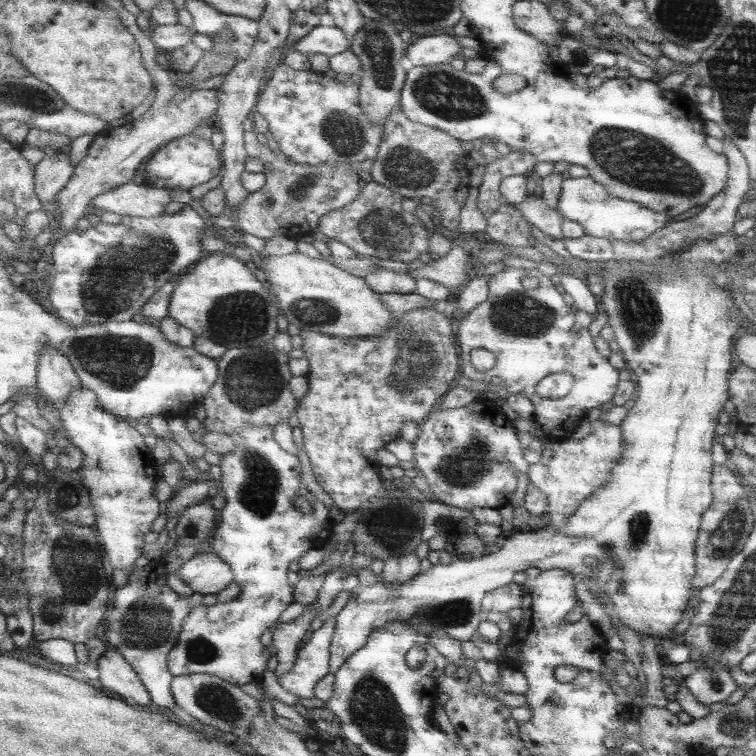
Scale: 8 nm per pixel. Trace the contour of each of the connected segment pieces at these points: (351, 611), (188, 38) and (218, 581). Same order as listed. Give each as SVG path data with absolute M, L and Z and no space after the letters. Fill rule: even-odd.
M729 230L727 234L719 234L709 240L695 240L683 246L679 252L665 256L665 260L653 262L653 266L645 262L603 262L593 266L567 256L567 270L573 270L579 276L585 276L589 282L599 282L603 286L603 294L599 298L607 314L607 326L615 332L615 340L627 358L625 364L635 374L639 386L637 404L629 410L621 426L627 440L625 460L621 460L617 470L613 470L609 486L583 502L565 526L547 526L539 532L527 528L515 530L509 534L505 546L499 552L489 552L483 558L459 558L453 564L433 566L429 572L419 574L401 590L387 588L381 580L371 588L363 588L359 584L349 604L337 618L329 674L337 674L349 662L349 658L353 658L353 654L365 648L375 630L381 630L393 620L403 620L419 628L427 628L429 622L433 628L443 628L451 638L457 638L463 644L469 642L483 622L481 610L485 596L491 590L513 584L515 576L527 568L541 568L543 572L567 570L579 574L581 578L591 576L597 580L597 586L609 594L609 600L615 606L621 622L641 636L651 636L657 640L671 632L679 620L683 620L681 616L687 608L687 600L693 594L691 580L695 576L695 550L701 518L709 510L713 496L713 492L709 492L709 448L715 436L715 426L719 424L717 416L723 410L723 404L729 400L727 384L729 374L735 368L733 346L743 334L743 328L747 328L751 322L747 310L733 302L727 286L713 284L717 268L729 262L739 252L739 248L737 236L733 230ZM655 266L665 268L665 272L653 274ZM635 540L643 540L643 544L637 546Z
M181 22L173 24L173 26L153 26L151 30L151 40L157 48L157 52L175 52L179 48L185 48L187 44L193 42L193 38L197 36L197 30L193 26L185 26Z
M209 550L195 554L181 566L177 574L193 592L199 592L203 596L219 594L231 582L235 582L233 566L229 566L219 554L213 554Z

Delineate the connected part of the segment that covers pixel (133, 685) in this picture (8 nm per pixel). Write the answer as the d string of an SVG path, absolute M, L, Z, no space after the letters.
M105 652L97 668L101 672L101 684L107 692L111 692L113 696L121 696L131 706L151 708L153 696L141 682L141 676L133 668L133 664L121 652Z

